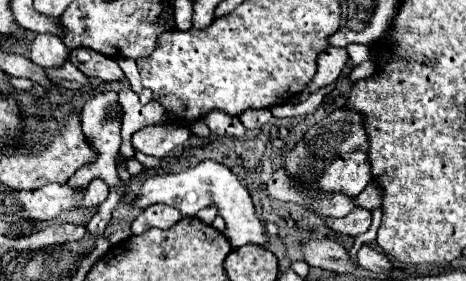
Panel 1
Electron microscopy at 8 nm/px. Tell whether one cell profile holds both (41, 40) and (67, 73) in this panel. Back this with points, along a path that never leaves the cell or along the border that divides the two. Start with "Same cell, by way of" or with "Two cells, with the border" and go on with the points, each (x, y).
Two cells, with the border (44, 69), (60, 67), (62, 66), (62, 64), (66, 63), (66, 60), (69, 59)

